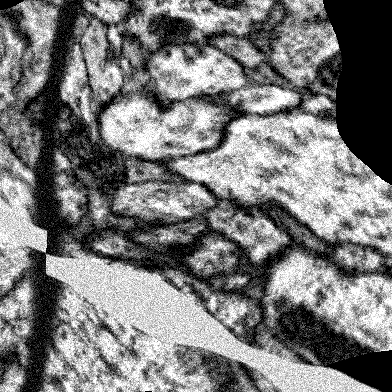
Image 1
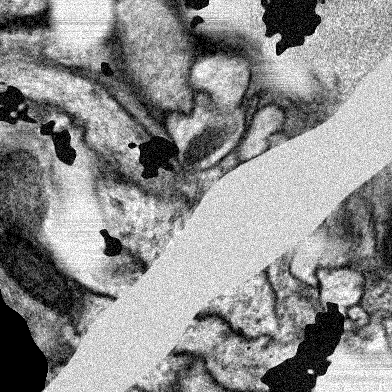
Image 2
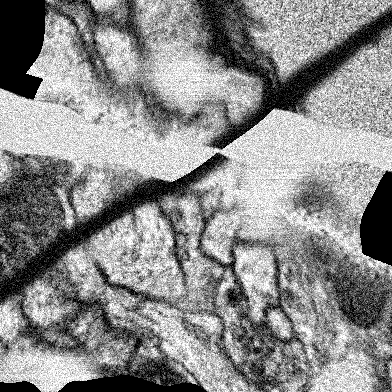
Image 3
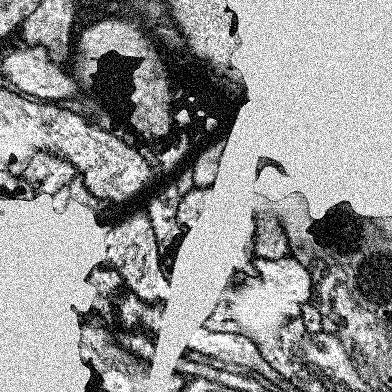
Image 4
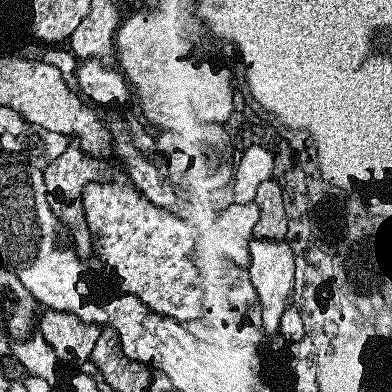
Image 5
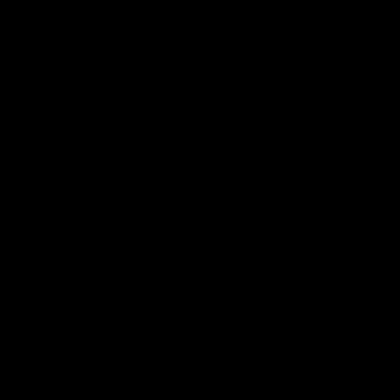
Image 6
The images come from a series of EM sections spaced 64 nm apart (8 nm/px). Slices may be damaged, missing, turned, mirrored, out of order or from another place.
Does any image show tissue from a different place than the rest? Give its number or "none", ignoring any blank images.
1

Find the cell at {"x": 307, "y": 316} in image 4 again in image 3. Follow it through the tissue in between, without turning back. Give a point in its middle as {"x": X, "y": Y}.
{"x": 281, "y": 327}

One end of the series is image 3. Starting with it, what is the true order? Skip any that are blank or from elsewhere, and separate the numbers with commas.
3, 5, 2, 4

